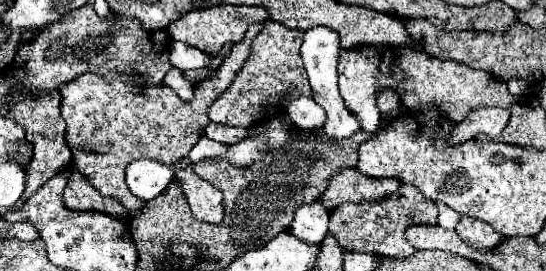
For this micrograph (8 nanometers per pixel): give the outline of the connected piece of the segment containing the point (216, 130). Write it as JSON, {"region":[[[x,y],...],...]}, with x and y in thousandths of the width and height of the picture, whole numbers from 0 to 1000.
{"region":[[[385,454],[374,483],[377,506],[385,506],[392,520],[403,520],[403,528],[414,528],[414,535],[436,528],[440,513],[447,513],[451,491],[454,491],[454,476],[432,476],[432,469],[407,461],[407,454]]]}

